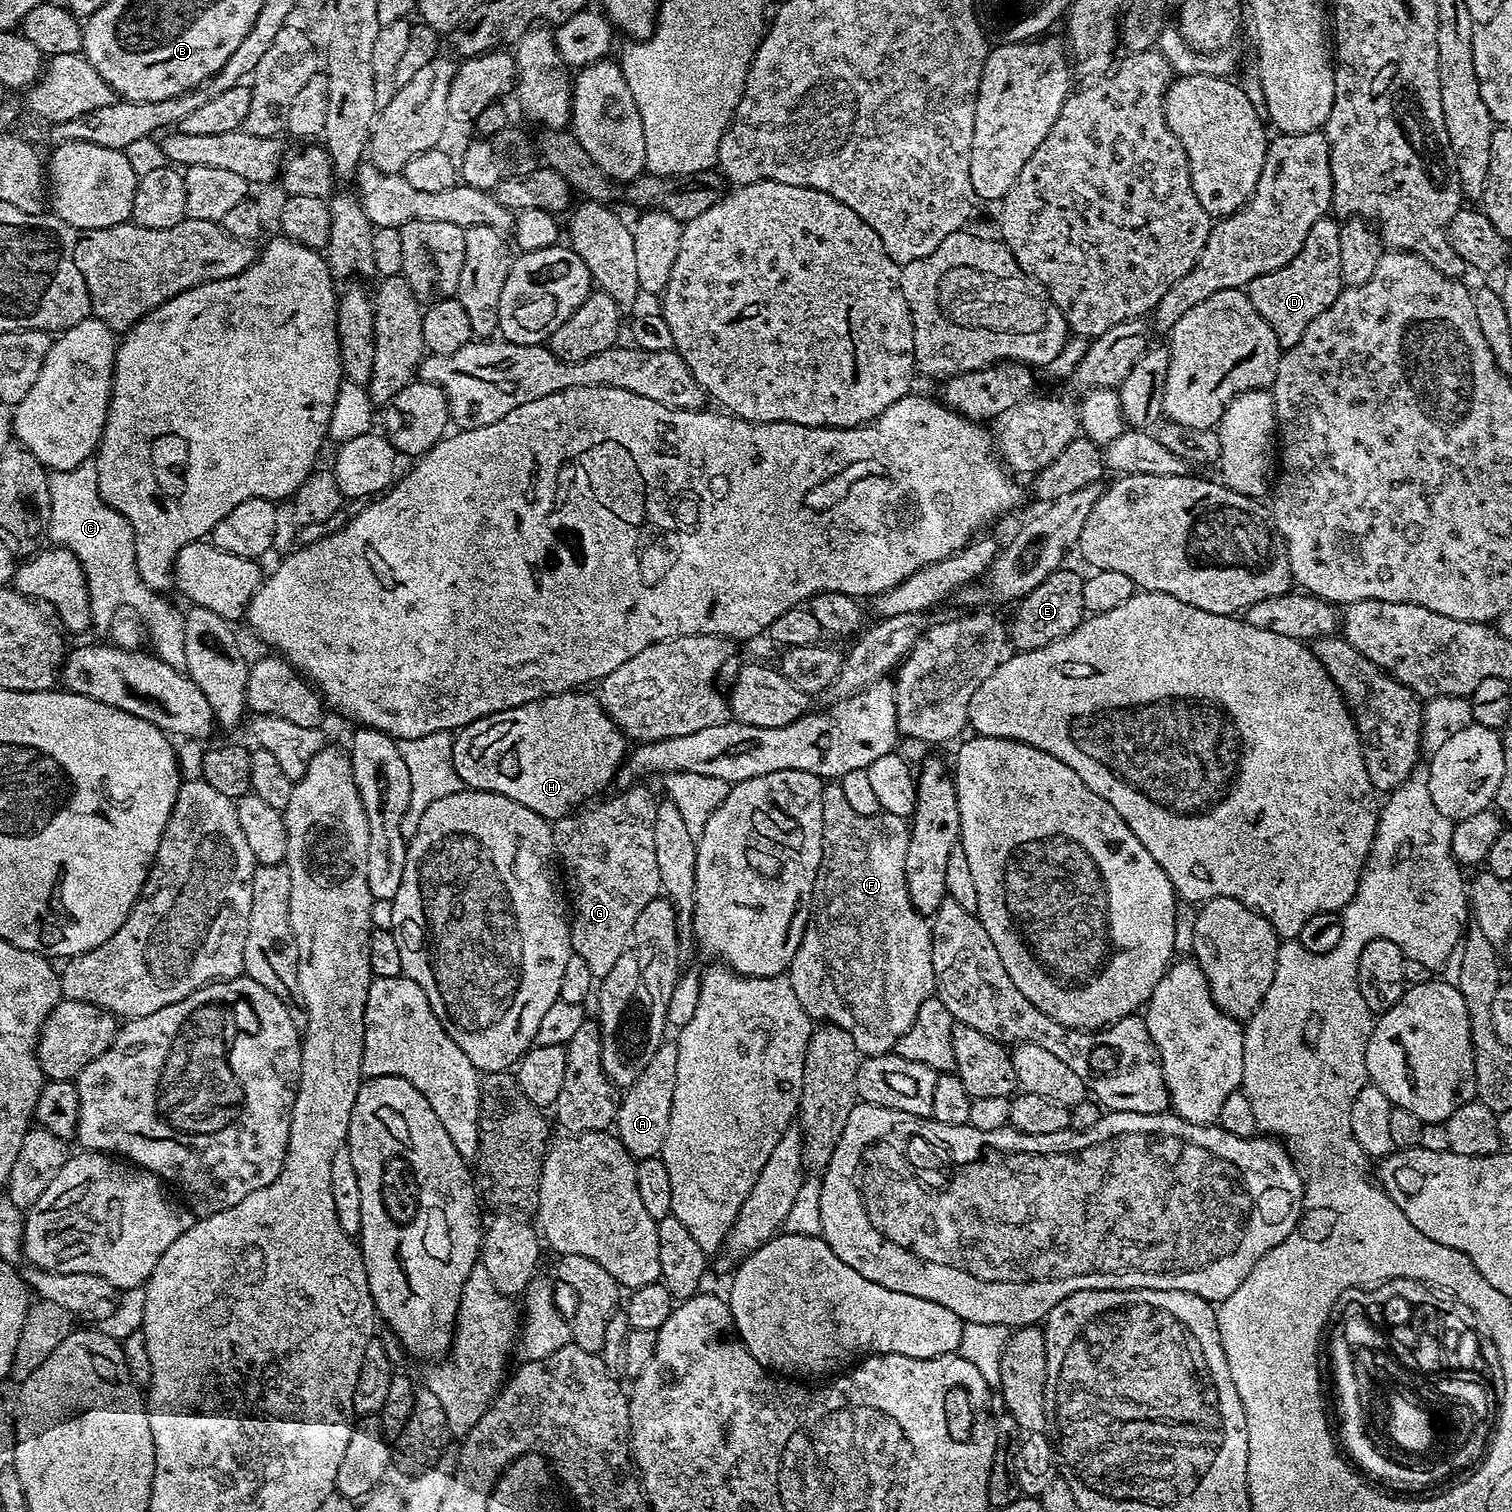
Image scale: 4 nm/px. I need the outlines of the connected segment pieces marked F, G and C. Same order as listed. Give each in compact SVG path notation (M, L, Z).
M838 782L824 784L822 790L822 858L816 871L816 881L812 884L810 897L810 911L808 925L804 927L804 933L800 939L798 950L792 959L792 965L788 967L788 981L792 983L794 994L798 1002L802 1002L804 1013L813 1021L837 1024L844 1030L854 1042L857 1053L864 1056L883 1056L891 1053L898 1038L912 1025L918 1012L918 1006L923 1000L936 991L936 979L934 978L934 966L932 965L932 930L929 921L921 916L908 898L906 890L906 846L908 845L909 821L894 814L881 811L875 816L859 816L852 807L842 798L842 786Z
M644 786L625 787L620 790L624 792L617 796L609 800L601 799L596 802L601 804L588 806L593 808L585 807L561 816L552 824L552 847L558 857L559 867L560 864L564 867L564 880L568 883L566 896L570 901L572 950L585 960L586 966L590 966L590 974L594 978L610 974L625 944L629 943L638 914L642 914L642 909L662 892L658 878L658 857L654 854L654 814L658 800L652 797L650 789L640 787Z
M80 464L77 468L65 472L52 472L48 478L50 488L50 522L48 523L48 536L53 545L69 548L78 558L84 571L84 578L88 593L90 594L90 614L92 615L92 628L95 631L107 633L112 627L121 610L127 610L140 621L151 651L166 666L174 666L174 670L186 673L186 626L184 625L184 612L176 609L167 599L167 595L155 592L148 588L146 582L136 572L136 535L118 510L114 510L100 496L96 485L95 467Z

